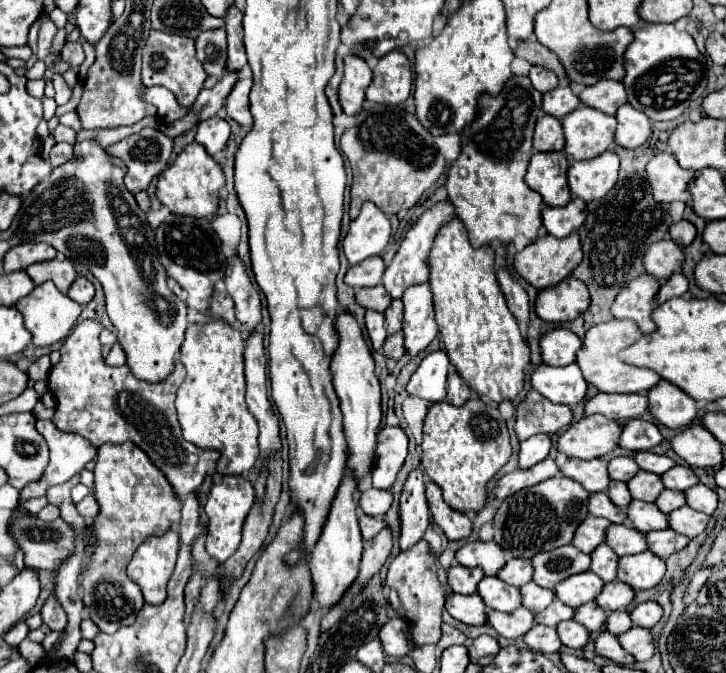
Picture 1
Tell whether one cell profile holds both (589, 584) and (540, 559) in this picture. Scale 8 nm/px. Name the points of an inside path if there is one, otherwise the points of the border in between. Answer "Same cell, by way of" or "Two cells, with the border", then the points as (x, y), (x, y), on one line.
Two cells, with the border (554, 590), (559, 582), (575, 574), (590, 571)

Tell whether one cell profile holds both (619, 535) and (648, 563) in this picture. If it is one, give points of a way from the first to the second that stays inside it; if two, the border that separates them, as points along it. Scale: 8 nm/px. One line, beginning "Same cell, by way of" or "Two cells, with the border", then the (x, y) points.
Two cells, with the border (620, 557), (630, 556), (633, 554), (640, 554), (641, 552), (646, 552), (648, 549)

